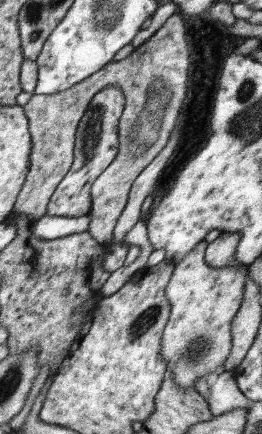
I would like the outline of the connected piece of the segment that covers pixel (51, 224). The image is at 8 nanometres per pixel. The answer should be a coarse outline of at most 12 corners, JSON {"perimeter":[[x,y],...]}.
{"perimeter":[[43,215],[30,234],[43,241],[86,233],[91,216]]}

